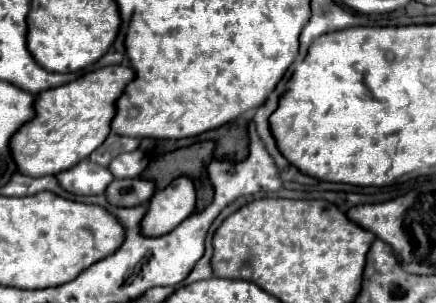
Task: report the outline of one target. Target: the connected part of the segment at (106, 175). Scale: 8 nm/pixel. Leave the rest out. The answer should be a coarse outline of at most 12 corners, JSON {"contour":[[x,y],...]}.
{"contour":[[91,161],[59,173],[73,195],[105,193],[113,173]]}

